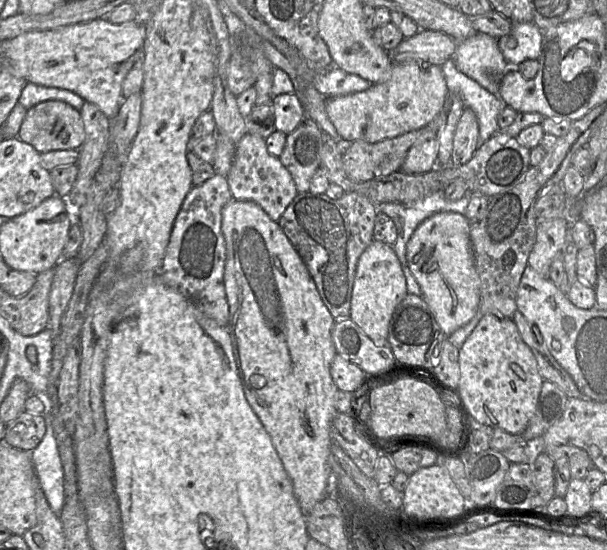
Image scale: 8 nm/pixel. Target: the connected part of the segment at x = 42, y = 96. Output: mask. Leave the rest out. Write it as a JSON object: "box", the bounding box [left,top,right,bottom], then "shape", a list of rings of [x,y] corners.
{"box":[18,82,85,111],"shape":[[[27,82],[23,87],[18,103],[26,109],[30,109],[38,103],[47,100],[58,100],[65,102],[78,111],[80,111],[85,102],[82,97],[72,91]]]}

